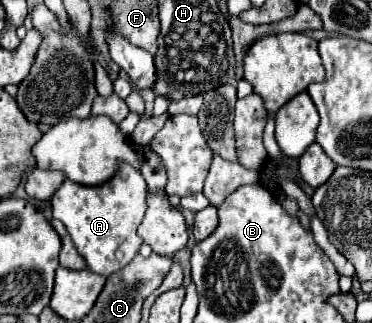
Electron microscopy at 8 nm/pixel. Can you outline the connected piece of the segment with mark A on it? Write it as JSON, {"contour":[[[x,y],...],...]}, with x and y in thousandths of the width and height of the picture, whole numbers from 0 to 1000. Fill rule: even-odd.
{"contour":[[[333,517],[323,536],[296,548],[274,573],[210,573],[188,554],[177,554],[161,585],[140,604],[140,659],[151,678],[161,678],[210,783],[231,802],[237,833],[253,845],[269,845],[280,858],[323,839],[333,820],[344,820],[382,759],[382,740],[371,734],[366,709],[382,684],[382,666],[392,653],[392,560],[360,517]]]}

